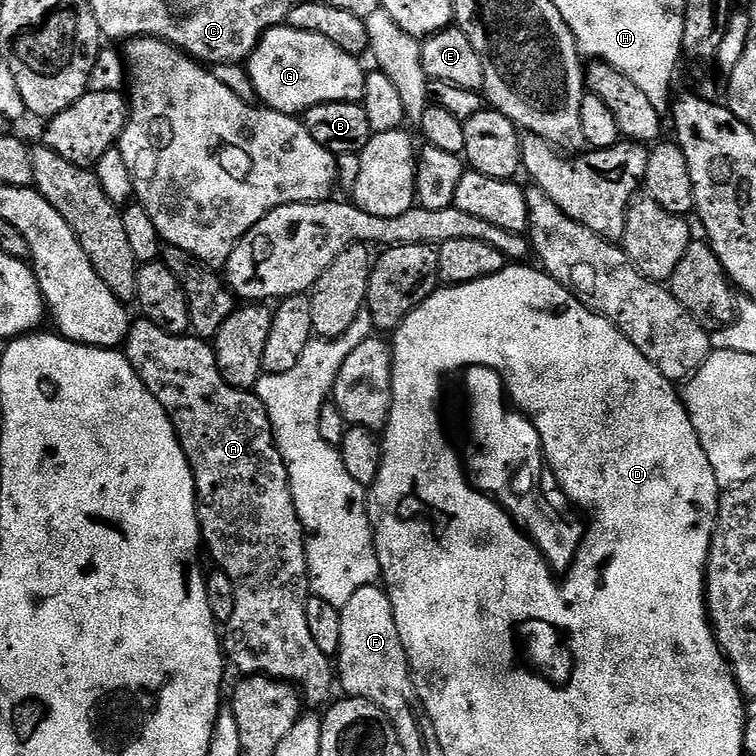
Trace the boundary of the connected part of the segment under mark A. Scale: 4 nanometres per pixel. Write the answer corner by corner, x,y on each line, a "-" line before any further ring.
140,318
133,323
132,328
128,331
128,339
122,345
122,351
134,366
136,373
139,374
140,381
146,386
146,390
150,390
150,394
154,394
154,398
158,398
162,410
166,410
166,414
172,419
176,437
180,439
180,445
186,454
194,478
196,517
200,523
200,538
203,547
206,549
207,555
208,552
212,555
212,560
216,563
213,565
219,571
224,572
234,586
234,614
230,614
230,622
222,636
222,647
227,663
231,667
233,664
240,671
240,674
270,676
274,680
287,680
297,685
302,693
302,700
305,705
324,703
324,705
327,705
333,699
334,664
328,655
322,650
318,650
318,642
314,642
314,638
310,634
310,625
306,622
306,602
310,595
310,585
308,583
308,559
306,558
306,546
304,545
304,531
292,501
288,471
284,465
280,447
276,445
276,436
272,432
272,423
266,414
266,406
256,396
255,391
244,391
227,384
226,378
221,374
216,361
215,347
209,341
202,340
195,334
175,336
166,330
162,330
154,322

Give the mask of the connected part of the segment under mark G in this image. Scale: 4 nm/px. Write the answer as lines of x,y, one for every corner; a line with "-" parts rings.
277,26
265,32
256,43
255,50
246,61
246,67
263,107
296,116
316,104
343,100
363,101
366,68
360,63
357,57
338,50
330,38
322,38
322,34

